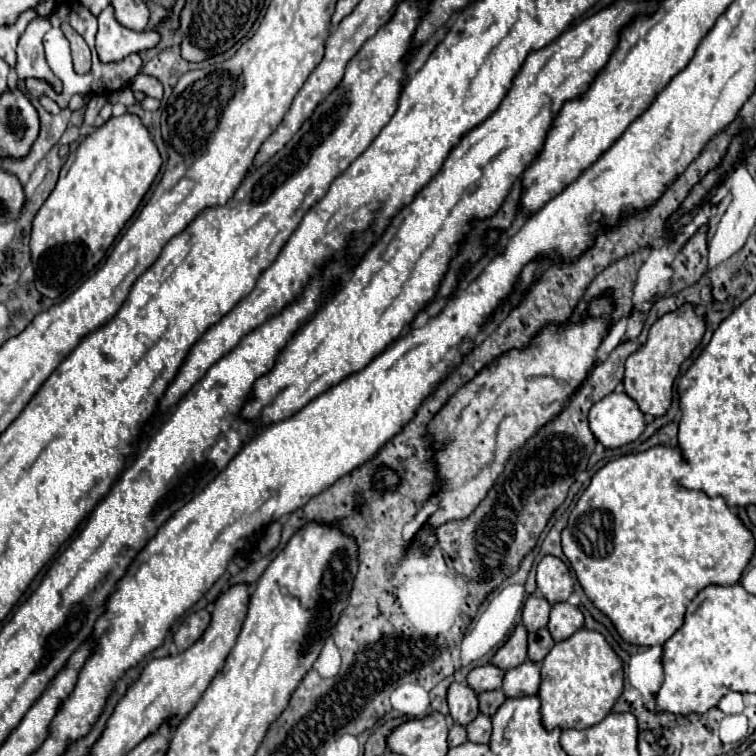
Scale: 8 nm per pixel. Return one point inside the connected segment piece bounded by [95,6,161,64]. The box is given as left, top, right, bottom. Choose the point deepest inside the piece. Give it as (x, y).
(113, 42)

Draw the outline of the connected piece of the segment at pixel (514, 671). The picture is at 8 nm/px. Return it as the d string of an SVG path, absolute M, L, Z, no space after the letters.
M525 660L523 664L511 668L503 676L503 692L507 698L519 698L519 696L535 696L539 690L541 674L539 666L531 660Z

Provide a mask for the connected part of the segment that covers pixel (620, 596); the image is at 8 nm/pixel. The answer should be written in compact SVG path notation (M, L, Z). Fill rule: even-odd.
M653 446L645 452L639 454L627 454L621 456L617 460L607 462L605 466L601 466L589 486L585 488L585 492L581 494L581 498L577 500L575 508L569 514L569 522L561 532L561 546L563 546L563 554L567 556L583 592L587 594L587 598L595 604L597 610L601 610L617 628L619 636L635 646L663 646L663 640L667 640L667 636L671 636L671 632L677 632L677 628L681 628L683 624L683 614L687 604L693 600L693 596L703 590L709 584L717 584L717 586L731 586L737 584L741 578L741 572L745 570L747 562L751 560L753 552L755 552L755 540L751 536L751 532L741 524L741 520L737 518L737 514L733 514L723 498L709 498L703 492L697 490L687 490L679 484L681 478L681 466L683 466L683 458L681 452L677 448L667 448L667 446Z

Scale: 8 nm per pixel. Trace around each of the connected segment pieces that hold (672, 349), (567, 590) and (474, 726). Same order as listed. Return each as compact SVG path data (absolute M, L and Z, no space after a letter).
M685 302L675 312L663 314L649 328L647 342L627 358L625 380L623 380L625 392L639 404L639 410L643 414L651 414L657 418L669 410L673 398L673 382L679 374L679 368L699 346L703 332L705 332L705 318L697 314L693 304Z
M545 556L537 566L537 590L549 604L565 602L573 592L569 568L555 556Z
M479 714L471 724L465 726L467 728L467 740L469 742L479 742L479 744L487 744L491 738L491 718L485 714Z

